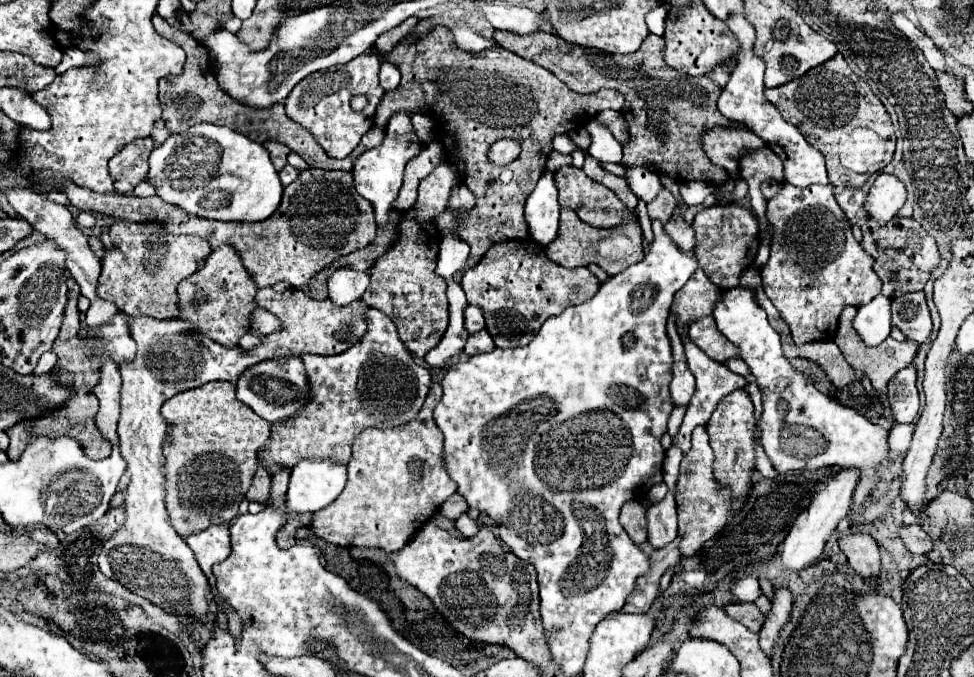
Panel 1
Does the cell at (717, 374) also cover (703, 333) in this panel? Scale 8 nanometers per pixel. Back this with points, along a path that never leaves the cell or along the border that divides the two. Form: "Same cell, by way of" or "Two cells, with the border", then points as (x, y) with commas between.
Two cells, with the border (687, 337), (689, 337), (706, 355), (708, 355), (710, 359), (713, 359), (718, 363), (727, 364)

